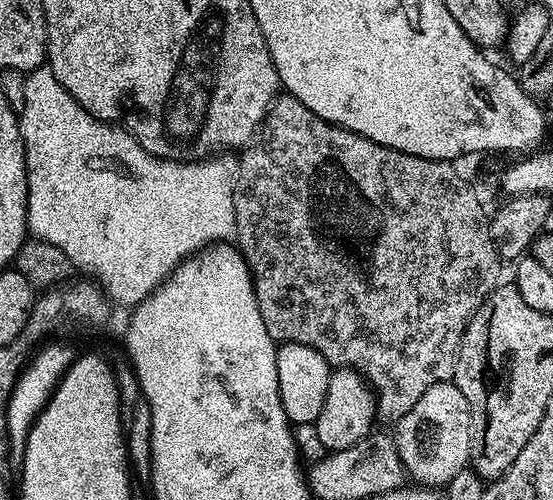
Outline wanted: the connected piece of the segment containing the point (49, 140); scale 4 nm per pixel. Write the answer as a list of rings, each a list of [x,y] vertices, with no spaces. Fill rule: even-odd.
[[[49,66],[37,68],[25,80],[18,125],[20,130],[26,128],[22,141],[26,147],[29,231],[40,234],[41,239],[62,250],[73,267],[97,281],[115,305],[137,306],[141,300],[148,299],[182,261],[235,235],[236,168],[233,163],[230,165],[219,158],[197,162],[162,160],[148,154],[125,128],[88,114],[88,110],[60,86]]]

